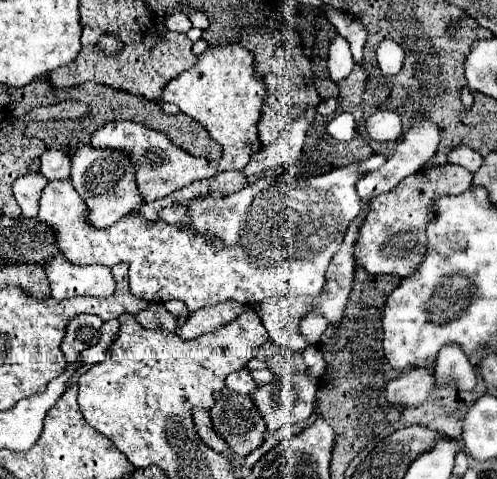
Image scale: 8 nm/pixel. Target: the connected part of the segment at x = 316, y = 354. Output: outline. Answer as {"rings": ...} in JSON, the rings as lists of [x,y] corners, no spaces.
{"rings":[[[309,346],[309,348],[303,350],[303,358],[305,358],[305,364],[307,364],[307,372],[315,378],[321,378],[323,372],[325,372],[325,360],[323,360],[321,352],[315,346],[313,348]]]}

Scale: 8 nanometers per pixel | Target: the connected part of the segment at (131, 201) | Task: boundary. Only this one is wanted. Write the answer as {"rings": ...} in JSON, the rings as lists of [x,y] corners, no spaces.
{"rings":[[[81,146],[71,158],[71,182],[87,206],[87,220],[95,228],[109,228],[129,212],[135,212],[143,200],[135,184],[135,170],[127,156],[117,150],[99,150],[93,146]]]}

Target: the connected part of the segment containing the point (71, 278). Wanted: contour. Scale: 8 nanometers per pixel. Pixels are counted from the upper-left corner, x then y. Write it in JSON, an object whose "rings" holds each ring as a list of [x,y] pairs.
{"rings":[[[55,256],[47,266],[47,278],[51,282],[53,298],[73,298],[73,296],[111,296],[115,292],[115,278],[111,274],[111,268],[105,266],[77,266],[69,264],[63,256]]]}

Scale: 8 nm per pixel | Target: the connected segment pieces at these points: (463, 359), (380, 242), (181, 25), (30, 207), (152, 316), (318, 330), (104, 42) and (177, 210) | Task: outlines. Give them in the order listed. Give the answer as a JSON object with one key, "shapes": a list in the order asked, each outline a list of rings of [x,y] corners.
{"shapes":[[[[457,344],[441,348],[435,362],[435,384],[461,386],[472,377],[476,377],[474,368]]],[[[447,164],[439,168],[425,168],[417,174],[405,178],[395,190],[381,194],[373,200],[369,214],[359,230],[355,260],[373,276],[393,274],[393,276],[409,276],[425,260],[427,236],[425,228],[429,220],[433,220],[433,200],[437,196],[457,196],[471,188],[473,174],[457,164]]],[[[171,14],[169,20],[167,20],[167,28],[171,32],[177,32],[177,34],[185,34],[189,28],[191,28],[191,22],[185,14]]],[[[41,172],[25,174],[13,182],[13,194],[23,210],[25,218],[35,218],[39,212],[39,196],[41,190],[47,186],[47,178]]],[[[151,304],[147,310],[139,312],[135,318],[143,328],[149,328],[149,330],[167,330],[167,332],[177,330],[177,318],[169,314],[163,304]]],[[[309,312],[309,316],[307,316],[305,322],[303,322],[303,336],[305,336],[309,342],[317,344],[319,338],[321,338],[321,334],[325,332],[325,326],[327,326],[327,322],[325,322],[323,316],[319,316],[319,314],[315,314],[315,312]]],[[[101,34],[95,48],[99,52],[103,52],[105,56],[113,56],[115,52],[119,52],[123,48],[123,40],[119,40],[119,36],[115,36],[115,34]]],[[[177,204],[177,206],[171,206],[171,208],[163,208],[159,214],[161,214],[159,216],[161,220],[165,220],[165,222],[169,222],[169,224],[181,228],[181,230],[189,230],[189,216],[187,216],[185,206]]]]}

